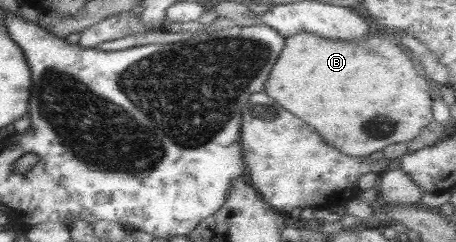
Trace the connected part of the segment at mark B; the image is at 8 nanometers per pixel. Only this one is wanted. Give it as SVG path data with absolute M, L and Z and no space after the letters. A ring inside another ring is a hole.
M373 26L370 29L368 36L358 42L325 40L308 32L288 36L262 90L277 105L308 124L327 144L345 156L368 156L388 144L409 142L433 120L433 95L426 74L415 72L405 50L401 50L404 47L399 44L395 33Z

